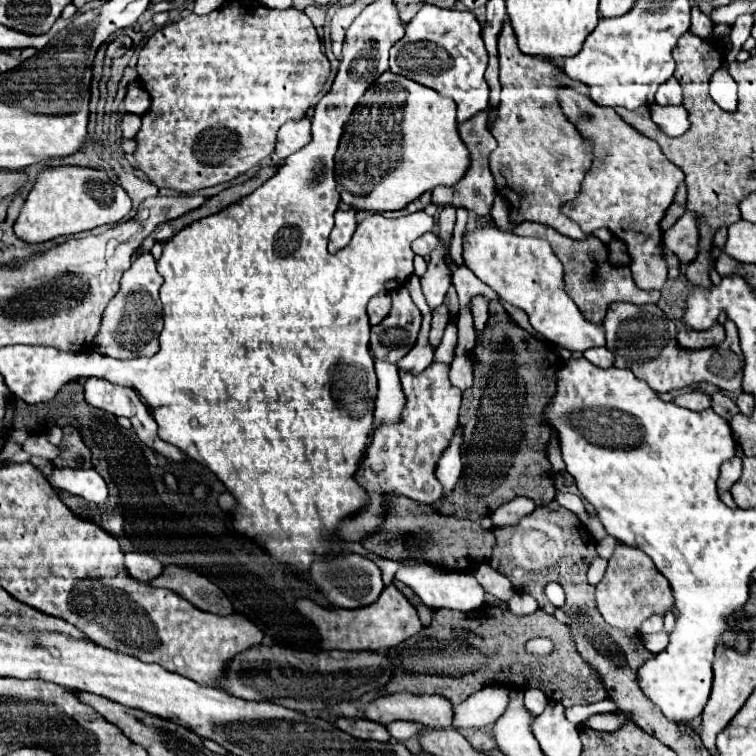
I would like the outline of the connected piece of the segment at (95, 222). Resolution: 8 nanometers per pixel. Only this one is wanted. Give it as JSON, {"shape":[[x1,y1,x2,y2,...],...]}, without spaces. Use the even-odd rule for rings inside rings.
{"shape":[[86,166,44,168,30,190,22,212,14,224,16,236,26,242,44,242,56,236,70,236,104,224,118,224,132,210,132,200,124,188,112,184,102,170]]}

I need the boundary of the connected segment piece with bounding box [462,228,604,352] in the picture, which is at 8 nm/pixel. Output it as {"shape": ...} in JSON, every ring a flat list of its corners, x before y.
{"shape":[[480,228,464,234,464,262,474,274,488,284,504,302,522,308,532,328,552,344,586,352,588,348,604,346,604,330,598,324,584,320,582,312,562,290,562,264,554,256,550,244,540,238,522,238,498,228]]}

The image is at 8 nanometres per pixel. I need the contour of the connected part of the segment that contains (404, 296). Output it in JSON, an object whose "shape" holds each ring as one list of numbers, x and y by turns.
{"shape":[[396,288,390,292,392,310,390,314,370,330,370,348,376,360,386,360,396,364,410,348,420,332,420,312,412,304,406,288]]}

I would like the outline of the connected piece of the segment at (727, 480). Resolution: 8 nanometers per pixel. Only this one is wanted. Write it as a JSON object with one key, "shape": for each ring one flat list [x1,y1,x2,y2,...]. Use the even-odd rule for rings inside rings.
{"shape":[[734,458,730,462,724,462,720,468,720,478,718,478,718,490,730,490,734,482,738,482,742,474,742,460]]}

